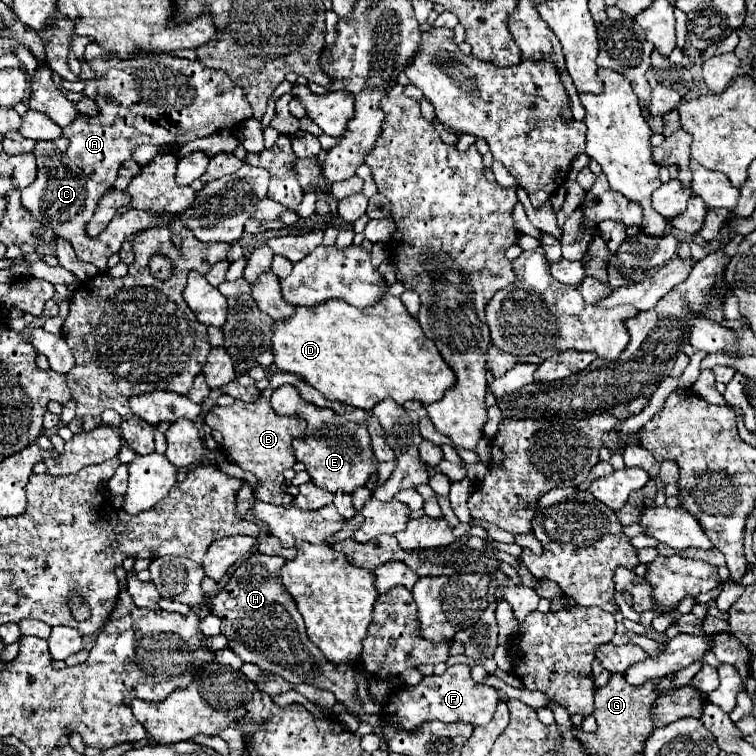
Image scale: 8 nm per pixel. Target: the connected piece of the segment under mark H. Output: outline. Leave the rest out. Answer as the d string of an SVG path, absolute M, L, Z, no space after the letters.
M257 551L243 565L237 567L237 571L231 575L227 587L219 595L215 595L211 599L211 603L209 603L211 613L215 613L215 615L219 615L223 619L221 621L221 633L227 635L229 647L245 663L255 663L263 671L281 675L285 681L295 683L295 685L297 683L309 683L309 685L315 685L319 689L327 689L327 691L331 691L337 697L337 701L347 705L349 713L359 713L361 715L363 713L363 705L361 705L361 701L355 695L357 683L355 683L353 667L351 665L335 665L335 663L327 661L323 657L323 653L309 641L309 637L305 633L303 617L301 617L301 613L297 611L297 605L295 605L295 599L287 593L287 589L279 581L279 569L283 567L283 563L285 563L283 557L269 557L269 555L263 555L263 553Z

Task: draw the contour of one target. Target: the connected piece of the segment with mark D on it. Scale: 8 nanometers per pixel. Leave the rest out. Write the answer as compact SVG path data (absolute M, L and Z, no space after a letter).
M387 297L383 305L371 305L371 309L355 309L345 301L327 301L327 305L319 305L315 313L297 309L287 321L275 323L271 349L277 369L299 375L329 401L341 401L367 411L383 399L393 399L397 405L403 405L407 399L417 399L429 405L439 401L457 381L455 371L445 363L435 343L425 337L417 317L413 317L397 297Z

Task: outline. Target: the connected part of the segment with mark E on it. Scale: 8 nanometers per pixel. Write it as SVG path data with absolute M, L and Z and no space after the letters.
M281 385L271 395L271 407L277 415L303 417L307 421L307 441L295 441L295 457L307 467L313 483L331 493L353 493L363 487L373 473L377 473L377 461L371 451L371 439L365 425L355 425L327 407L307 403L293 385Z

